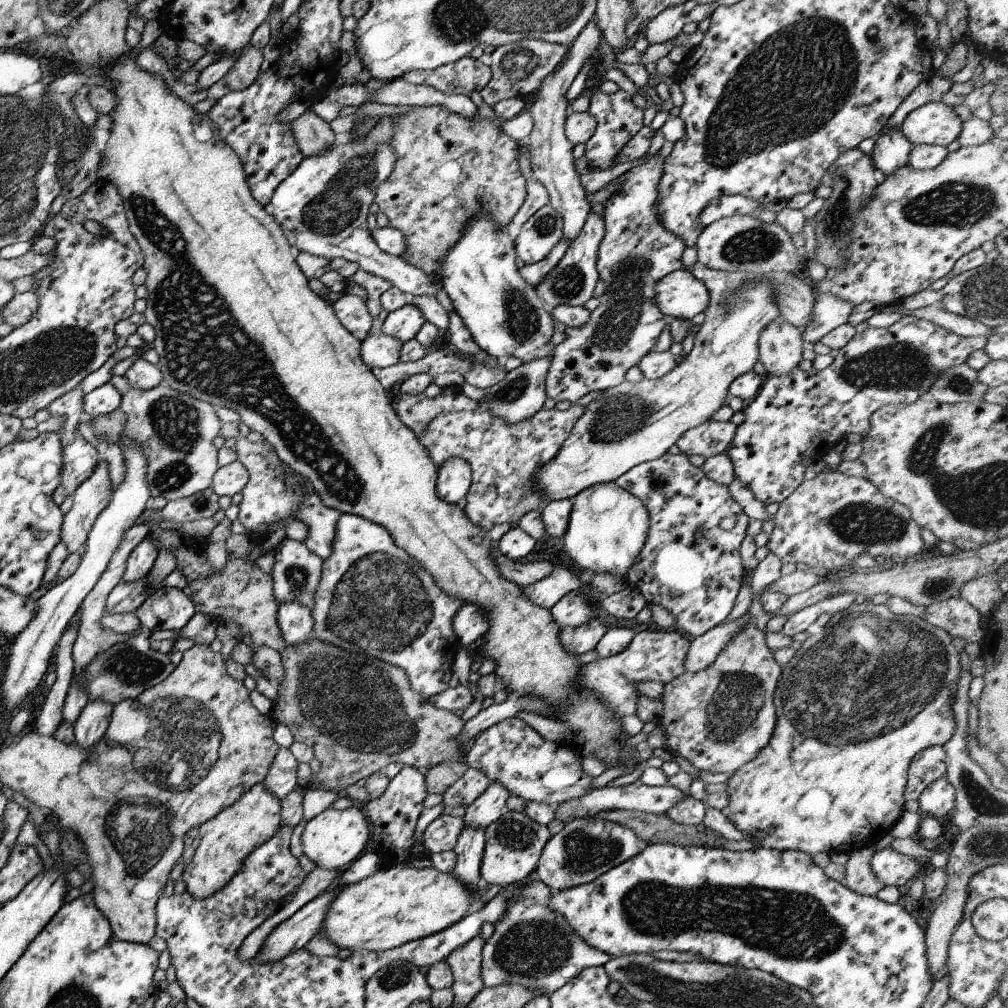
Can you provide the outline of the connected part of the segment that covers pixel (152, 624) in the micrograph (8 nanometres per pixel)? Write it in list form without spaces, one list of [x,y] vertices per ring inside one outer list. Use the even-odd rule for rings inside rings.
[[[162,586],[145,598],[134,614],[142,629],[178,632],[195,612],[190,598],[182,590]]]

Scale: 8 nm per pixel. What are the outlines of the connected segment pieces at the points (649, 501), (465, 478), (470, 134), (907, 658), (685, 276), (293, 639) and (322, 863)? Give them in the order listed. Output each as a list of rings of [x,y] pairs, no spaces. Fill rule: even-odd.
[[[668,452],[655,460],[633,466],[613,481],[613,484],[635,496],[649,514],[647,542],[643,544],[643,550],[639,552],[635,564],[631,564],[631,574],[625,580],[628,589],[639,592],[647,606],[659,605],[671,613],[675,620],[673,629],[688,638],[697,638],[721,625],[727,614],[731,614],[742,584],[744,569],[738,550],[746,536],[749,521],[739,502],[733,500],[731,486],[709,480],[700,467],[696,468],[688,461],[687,454],[673,456]],[[723,518],[729,518],[729,522],[735,524],[723,530],[719,526]]]
[[[449,458],[443,466],[436,468],[434,488],[437,498],[447,504],[462,505],[471,481],[467,462],[461,458]]]
[[[439,106],[415,107],[386,118],[395,128],[391,134],[391,150],[395,158],[391,174],[373,190],[373,202],[387,217],[388,226],[403,234],[405,252],[400,258],[415,268],[421,268],[425,274],[435,275],[447,250],[451,250],[451,246],[461,238],[459,234],[465,224],[478,213],[489,214],[497,226],[509,227],[523,204],[526,180],[521,176],[515,158],[517,140],[509,138],[495,118],[475,116],[467,120]]]
[[[862,598],[849,609],[832,615],[823,629],[807,637],[791,660],[780,668],[781,673],[772,699],[776,717],[773,734],[767,746],[763,746],[763,750],[759,750],[758,755],[745,765],[739,766],[739,770],[735,770],[729,776],[726,782],[729,804],[723,810],[727,821],[743,836],[747,836],[748,841],[757,842],[762,848],[775,849],[779,852],[799,851],[809,856],[818,852],[825,852],[828,856],[834,852],[851,854],[858,848],[868,847],[885,838],[903,812],[909,762],[921,750],[945,744],[955,731],[956,723],[951,706],[955,704],[954,696],[959,682],[959,670],[961,670],[958,663],[959,655],[945,630],[935,628],[912,615],[897,616],[890,612],[885,604],[873,606]]]
[[[678,269],[658,282],[653,288],[653,302],[663,315],[689,320],[707,308],[708,294],[703,282],[685,269]]]
[[[299,602],[278,604],[276,622],[281,638],[287,646],[299,646],[310,637],[313,622],[310,610]]]
[[[360,805],[345,810],[327,808],[307,821],[301,832],[302,854],[315,863],[315,867],[342,872],[365,852],[369,842],[370,827]]]

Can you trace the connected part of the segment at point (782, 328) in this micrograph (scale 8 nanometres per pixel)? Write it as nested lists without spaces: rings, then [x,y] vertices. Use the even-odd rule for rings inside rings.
[[[775,318],[759,334],[759,361],[765,369],[766,377],[785,376],[797,370],[798,362],[803,360],[803,338],[801,330],[789,322]]]

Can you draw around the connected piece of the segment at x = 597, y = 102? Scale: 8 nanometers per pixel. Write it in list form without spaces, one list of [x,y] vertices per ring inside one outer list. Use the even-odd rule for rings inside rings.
[[[600,89],[591,91],[587,114],[595,118],[596,128],[591,138],[584,143],[584,158],[587,168],[593,168],[593,172],[604,171],[619,164],[617,162],[619,150],[623,150],[627,142],[647,123],[648,117],[641,109],[633,106],[631,99],[632,96],[620,89],[612,94],[606,94]]]

